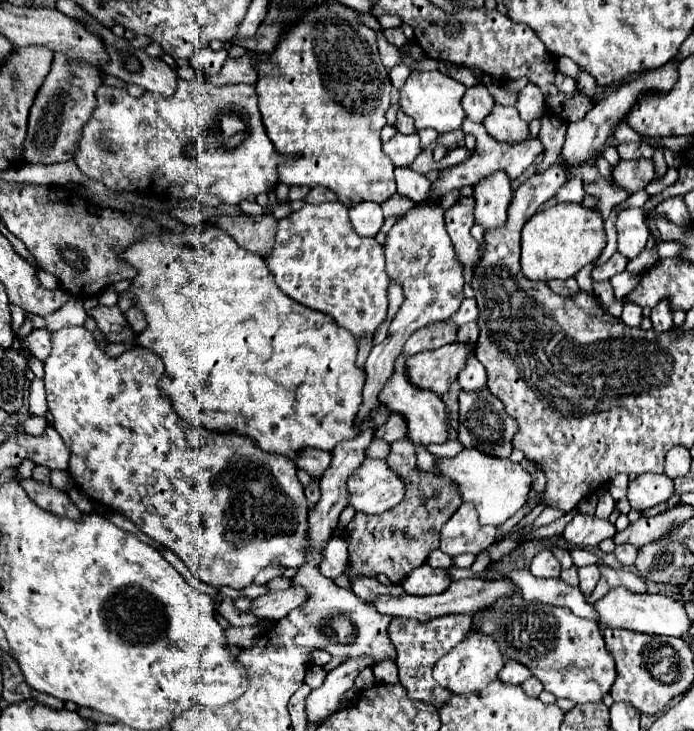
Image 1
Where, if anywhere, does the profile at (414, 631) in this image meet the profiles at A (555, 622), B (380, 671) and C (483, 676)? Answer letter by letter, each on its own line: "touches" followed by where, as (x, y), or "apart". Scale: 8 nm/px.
A: touches (471, 623)
B: touches (397, 671)
C: touches (438, 660)

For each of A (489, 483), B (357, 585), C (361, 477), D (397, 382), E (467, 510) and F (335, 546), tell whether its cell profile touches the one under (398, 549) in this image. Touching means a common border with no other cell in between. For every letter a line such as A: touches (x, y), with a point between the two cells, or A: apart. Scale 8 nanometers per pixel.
A: touches (456, 484)
B: touches (363, 574)
C: touches (404, 493)
D: touches (410, 441)
E: touches (446, 523)
F: touches (347, 548)

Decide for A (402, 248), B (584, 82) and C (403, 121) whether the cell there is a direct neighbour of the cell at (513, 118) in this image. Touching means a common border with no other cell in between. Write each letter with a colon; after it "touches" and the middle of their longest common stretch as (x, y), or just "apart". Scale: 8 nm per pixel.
A: apart
B: apart
C: apart

